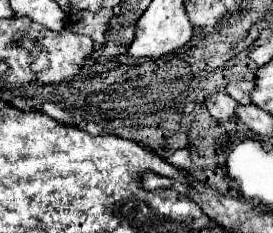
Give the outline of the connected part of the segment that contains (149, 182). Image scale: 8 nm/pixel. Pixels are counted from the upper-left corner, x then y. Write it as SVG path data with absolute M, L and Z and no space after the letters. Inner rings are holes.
M149 171L149 173L143 173L143 175L141 175L141 185L143 185L145 189L149 189L149 191L155 191L155 189L159 189L159 187L169 187L169 179L165 179L165 177Z

